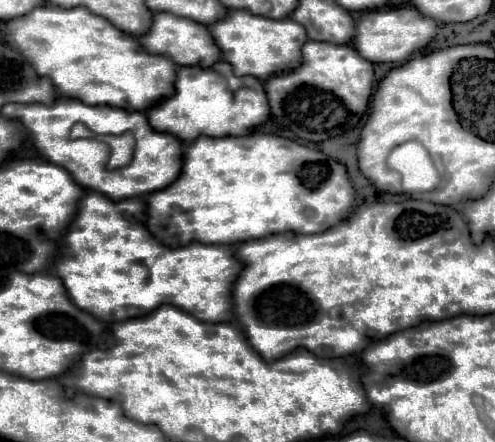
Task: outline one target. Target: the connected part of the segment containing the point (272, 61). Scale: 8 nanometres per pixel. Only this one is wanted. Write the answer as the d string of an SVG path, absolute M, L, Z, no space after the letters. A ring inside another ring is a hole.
M231 10L219 24L211 24L209 30L221 48L221 58L235 68L237 76L255 76L263 82L297 68L301 64L301 48L309 40L305 28L291 18L271 20L247 10Z

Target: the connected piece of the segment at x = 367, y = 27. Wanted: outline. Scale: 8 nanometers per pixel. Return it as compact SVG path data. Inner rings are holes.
M405 6L405 8L383 8L383 10L373 10L367 12L359 22L357 22L357 34L355 40L351 42L353 48L359 48L359 54L365 60L371 60L375 64L379 62L405 62L409 56L421 48L427 48L429 42L435 38L439 32L439 22L419 14L417 8Z

